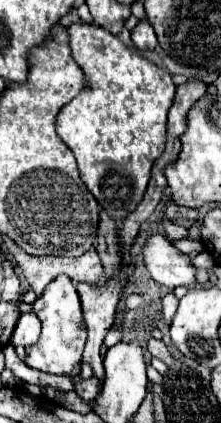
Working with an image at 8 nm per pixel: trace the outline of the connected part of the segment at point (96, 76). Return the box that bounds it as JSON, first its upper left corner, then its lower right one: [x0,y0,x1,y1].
[56,22,176,220]

